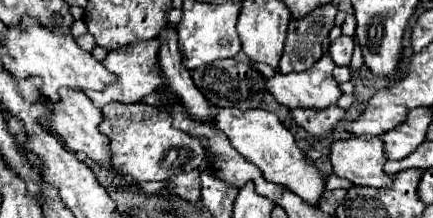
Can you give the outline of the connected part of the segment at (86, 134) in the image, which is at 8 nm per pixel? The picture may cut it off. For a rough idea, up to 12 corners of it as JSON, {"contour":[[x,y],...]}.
{"contour":[[62,91],[42,123],[74,153],[112,167],[102,111],[82,91]]}

